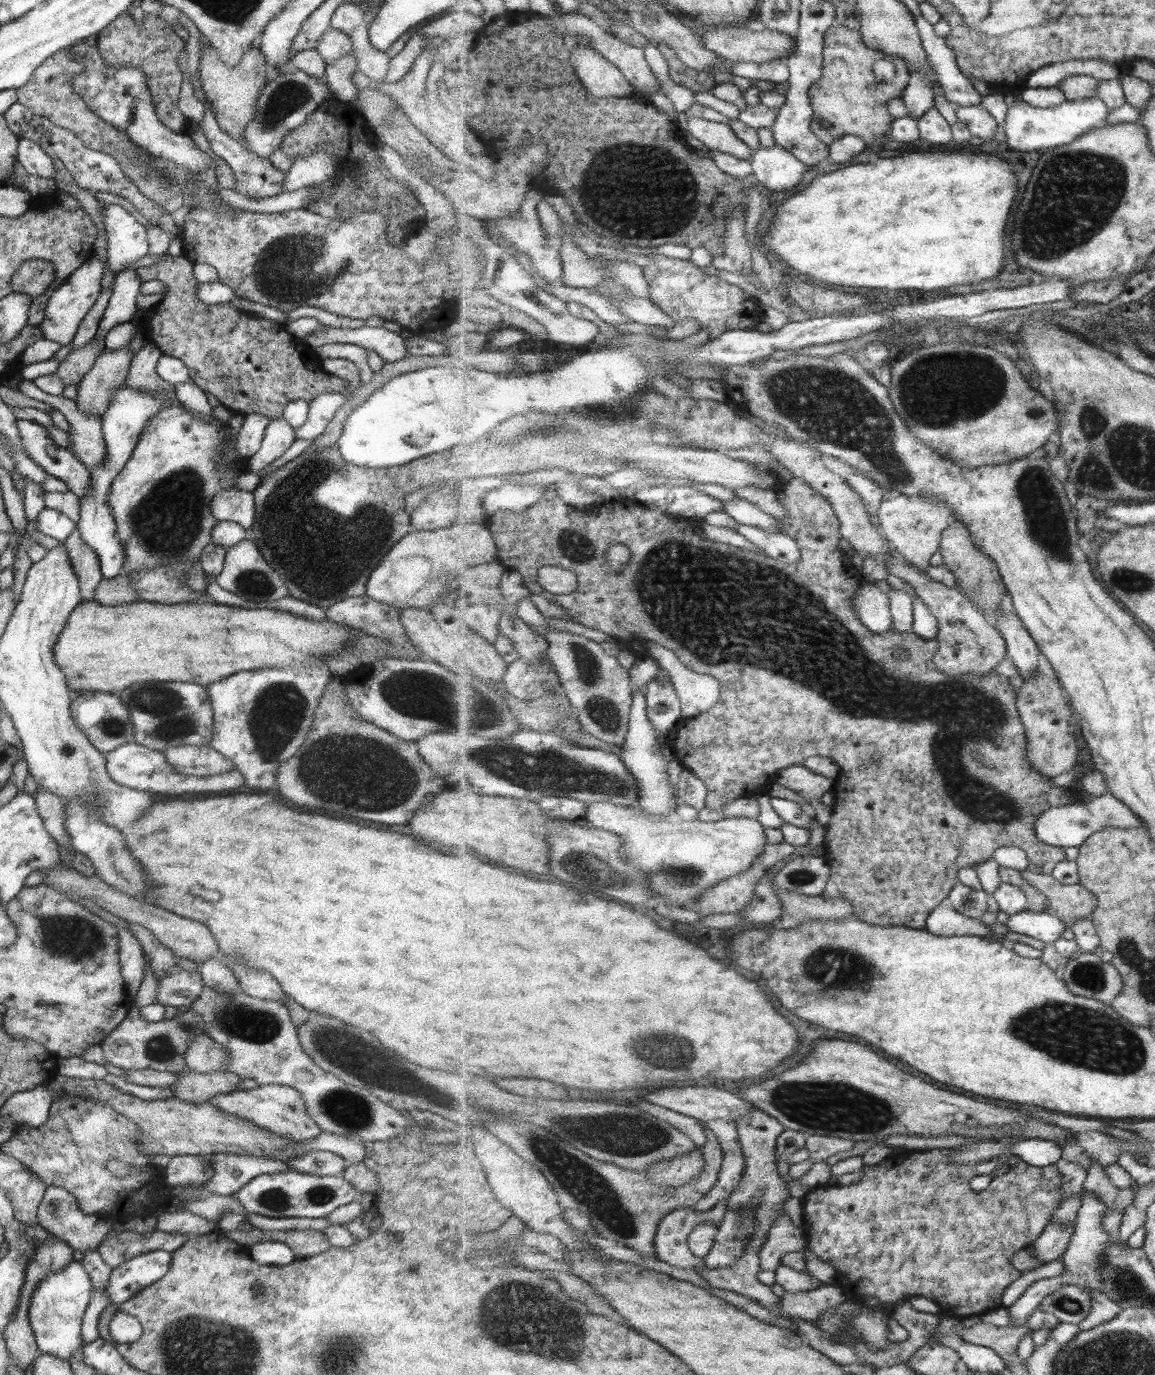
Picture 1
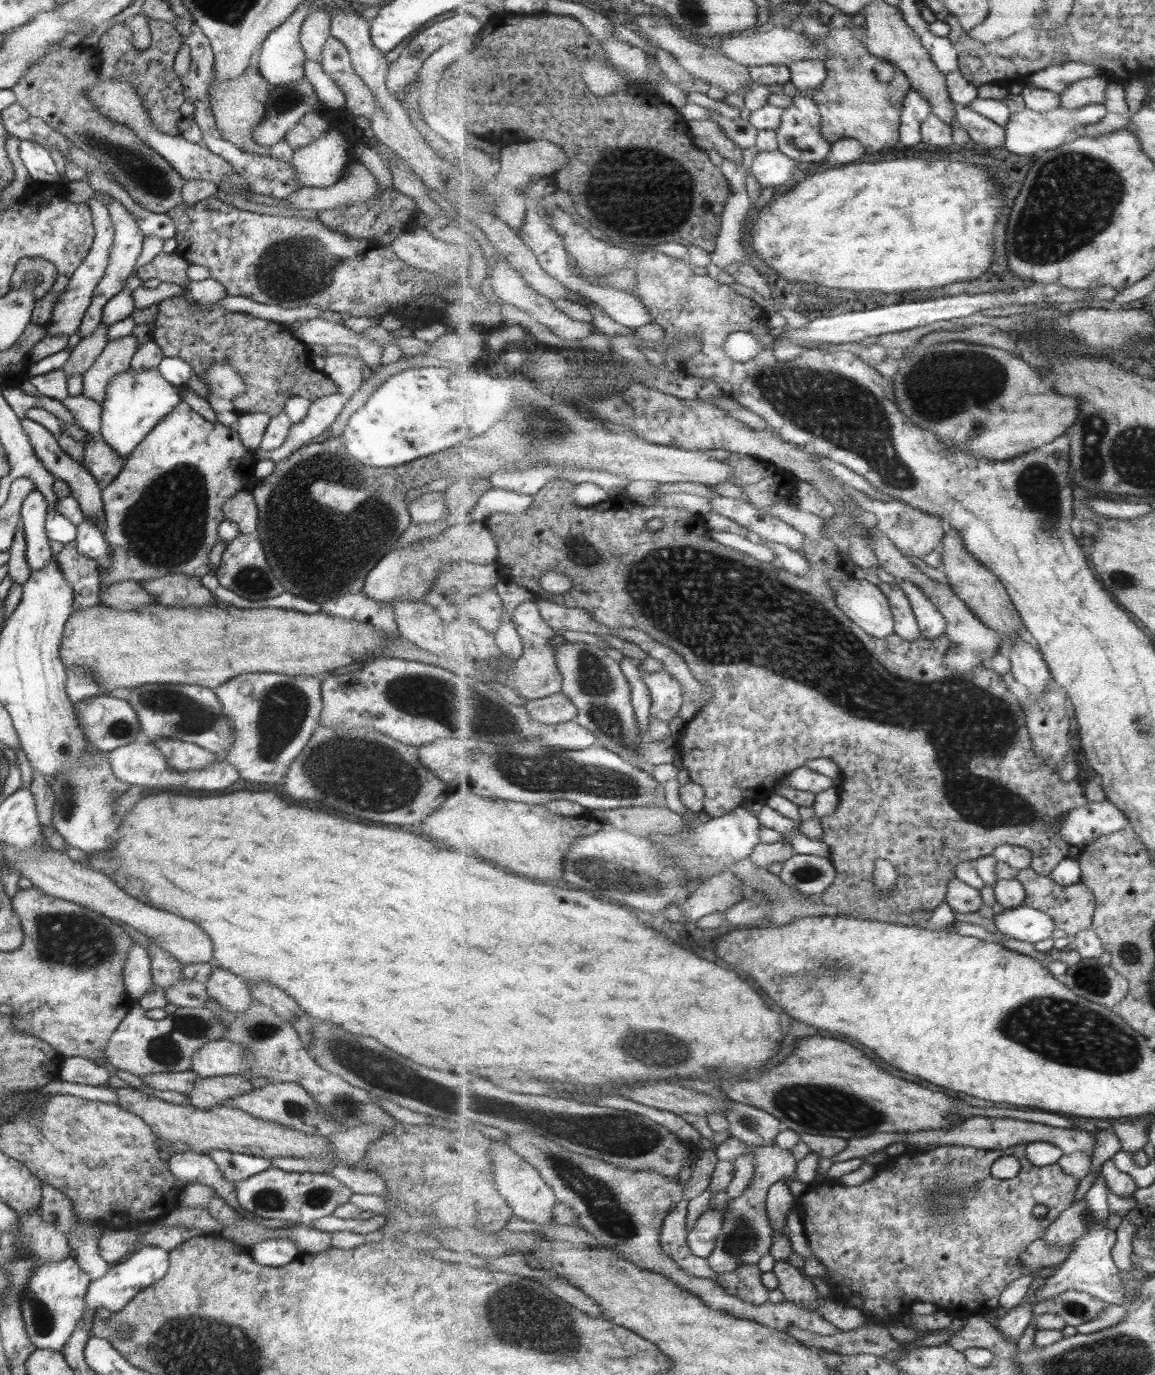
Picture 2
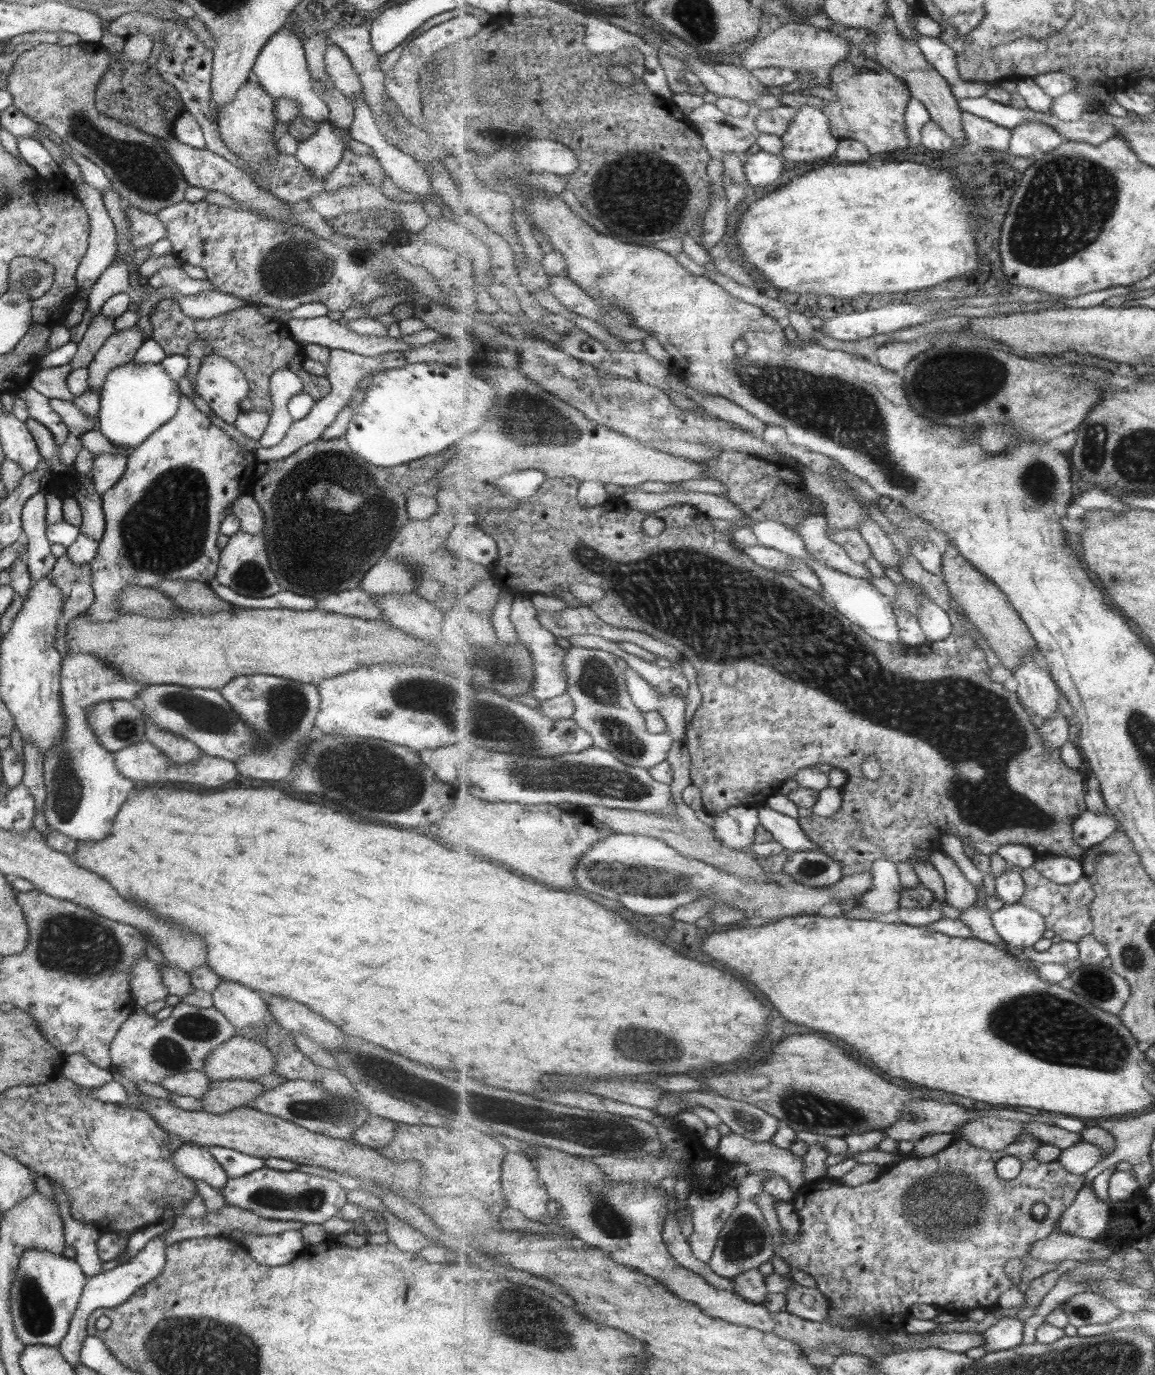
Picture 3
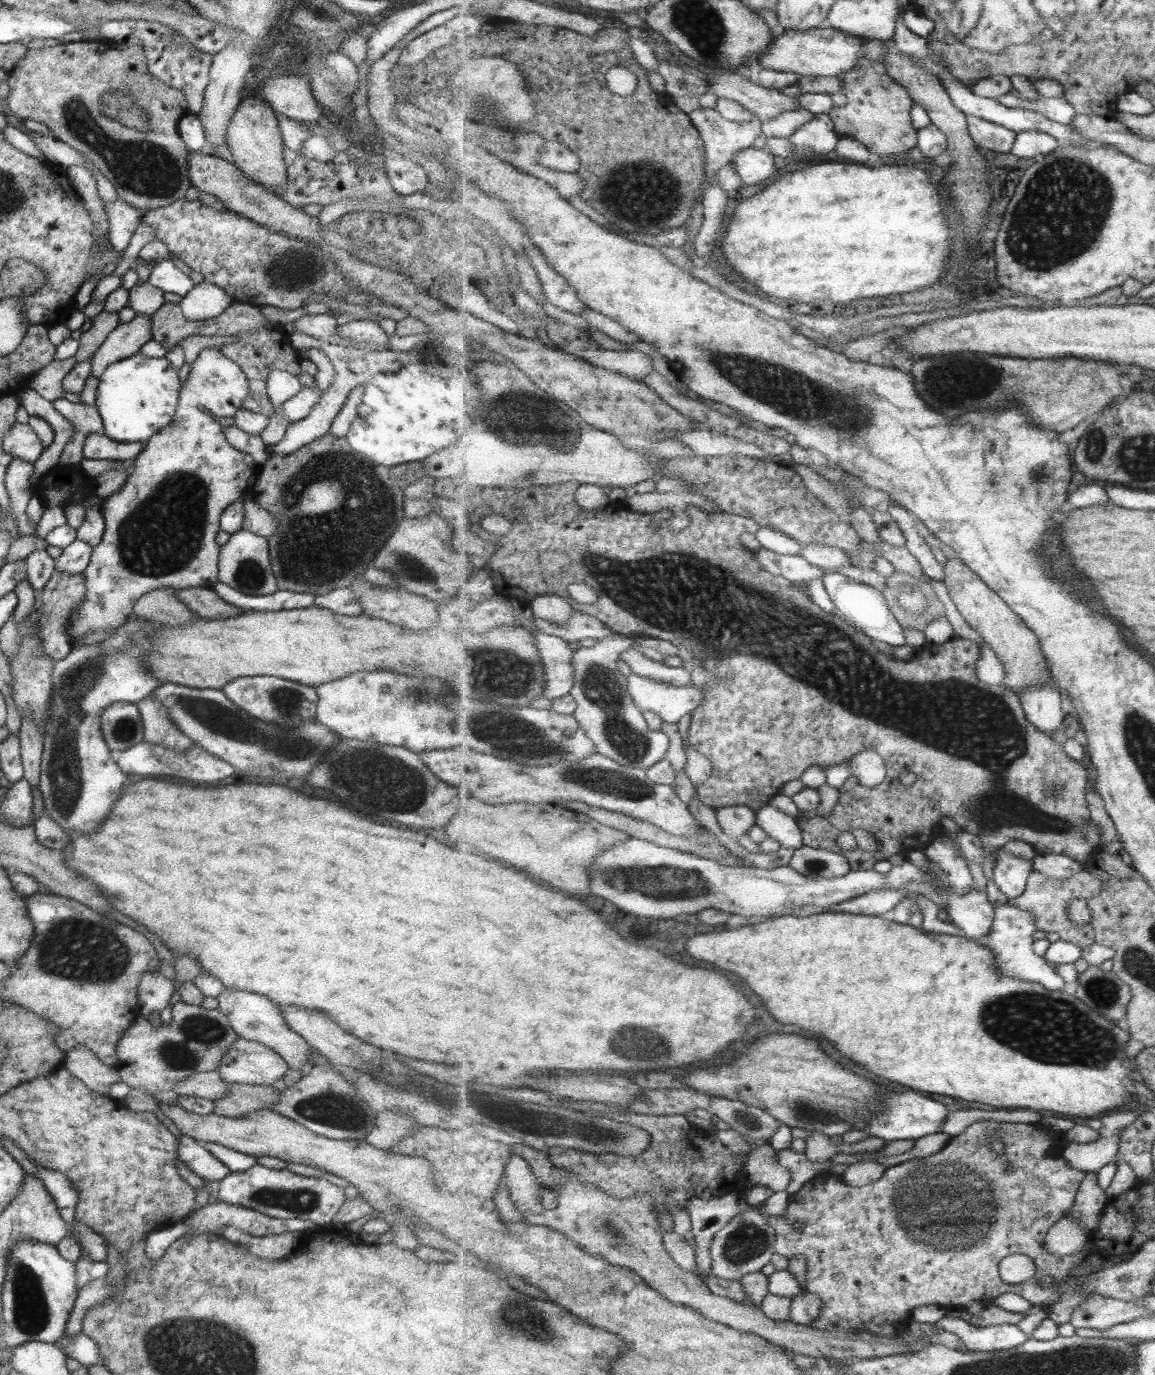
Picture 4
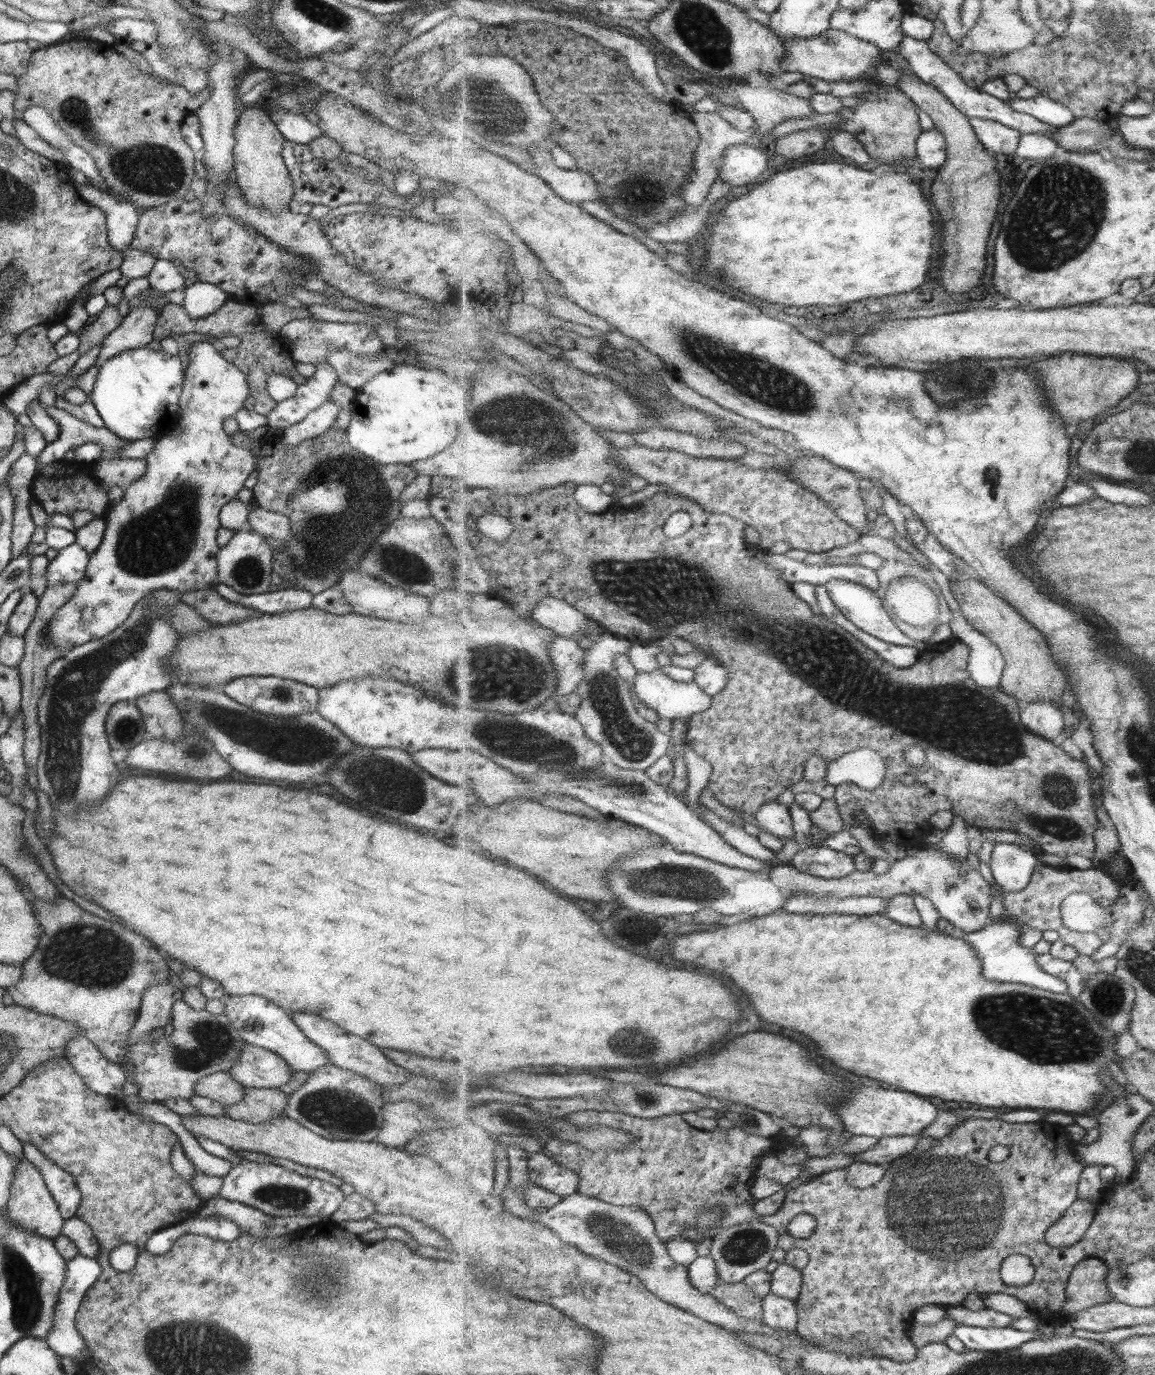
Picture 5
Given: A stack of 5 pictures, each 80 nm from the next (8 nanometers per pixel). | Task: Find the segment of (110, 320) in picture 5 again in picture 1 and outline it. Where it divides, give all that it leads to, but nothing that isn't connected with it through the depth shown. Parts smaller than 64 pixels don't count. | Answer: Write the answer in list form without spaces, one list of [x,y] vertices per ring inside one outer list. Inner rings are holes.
[[[93,338],[83,346],[69,351],[53,372],[61,380],[63,388],[67,385],[77,385],[104,349],[104,341]]]

